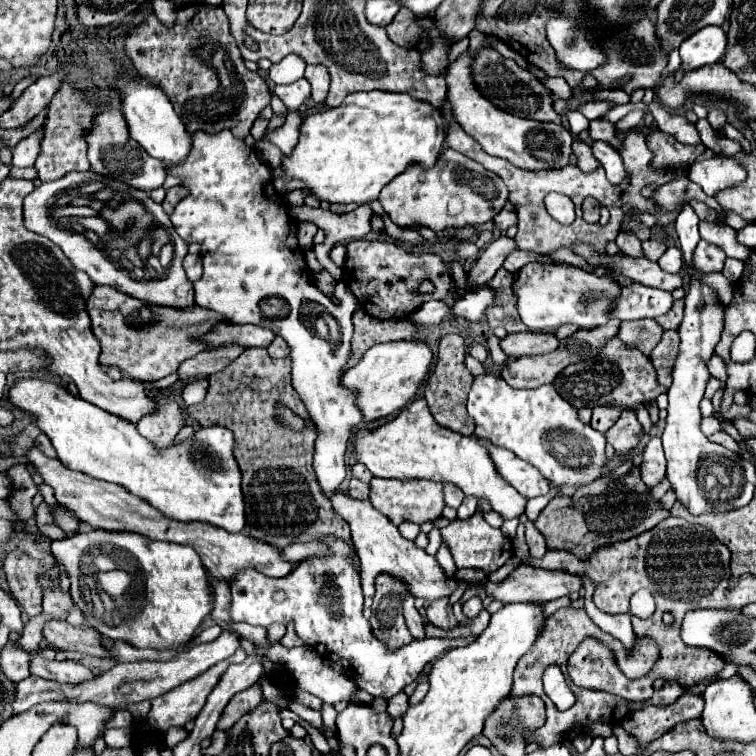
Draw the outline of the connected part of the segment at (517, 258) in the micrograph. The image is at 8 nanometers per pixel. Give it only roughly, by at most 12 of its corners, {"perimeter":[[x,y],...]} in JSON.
{"perimeter":[[511,252],[503,268],[511,274],[529,262],[555,264],[551,256]]}

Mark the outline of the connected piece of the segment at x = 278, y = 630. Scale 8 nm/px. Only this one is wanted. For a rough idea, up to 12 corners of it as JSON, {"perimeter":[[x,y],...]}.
{"perimeter":[[271,624],[267,628],[269,644],[281,642],[285,624]]}

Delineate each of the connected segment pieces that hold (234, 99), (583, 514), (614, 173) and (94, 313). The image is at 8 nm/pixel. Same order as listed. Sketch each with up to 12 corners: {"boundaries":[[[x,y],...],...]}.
{"boundaries":[[[221,6],[125,36],[189,132],[245,140],[271,104]],[[641,480],[619,494],[555,496],[535,528],[549,550],[581,560],[671,514]],[[593,142],[593,156],[603,166],[609,182],[621,184],[625,168],[617,150]],[[97,286],[99,362],[155,382],[207,348],[225,316]]]}

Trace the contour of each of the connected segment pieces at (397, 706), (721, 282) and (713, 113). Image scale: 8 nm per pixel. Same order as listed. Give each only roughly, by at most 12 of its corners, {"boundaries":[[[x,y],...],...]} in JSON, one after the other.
{"boundaries":[[[405,692],[389,702],[387,712],[393,720],[401,718],[409,706]],[[723,274],[705,276],[719,290],[721,302],[727,306],[733,298],[735,284]],[[719,108],[709,110],[707,120],[713,130],[721,130],[727,122]]]}

